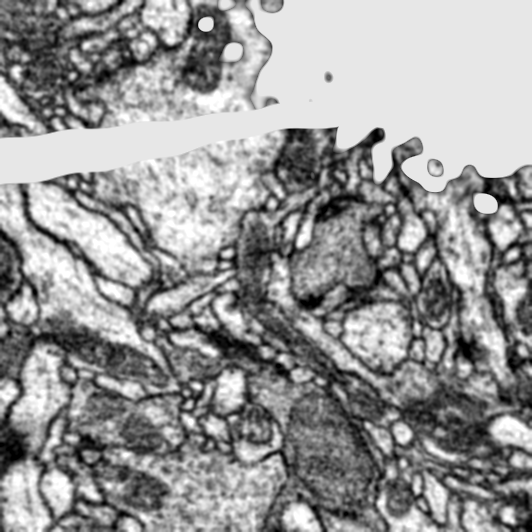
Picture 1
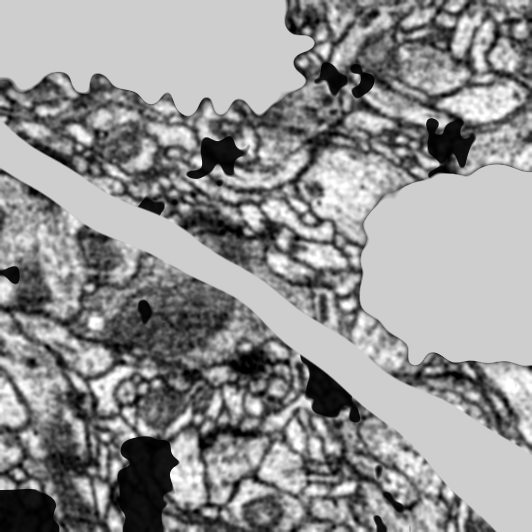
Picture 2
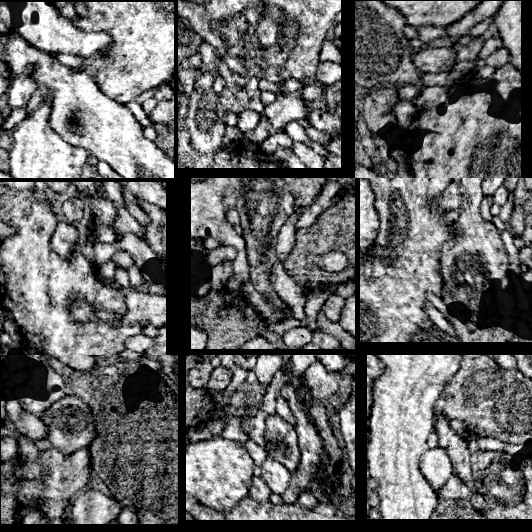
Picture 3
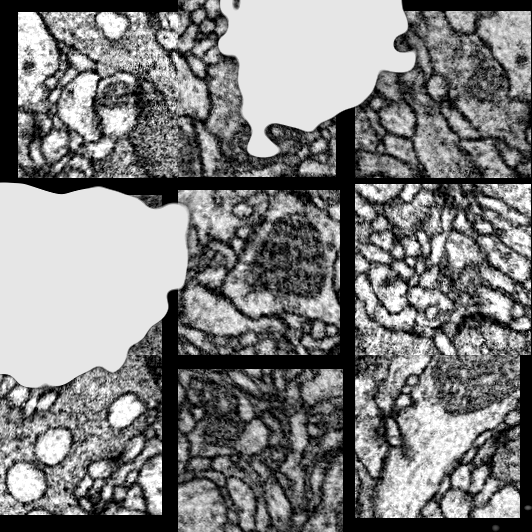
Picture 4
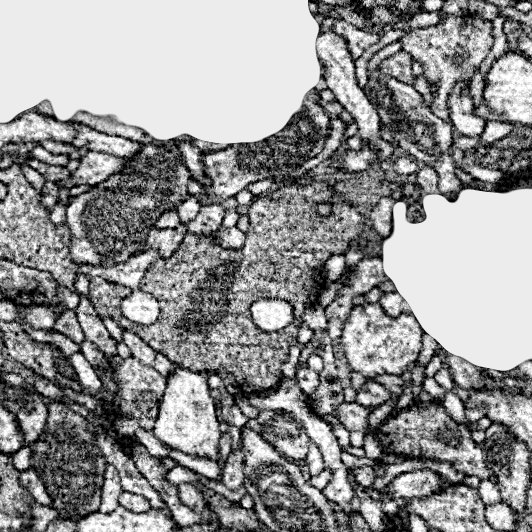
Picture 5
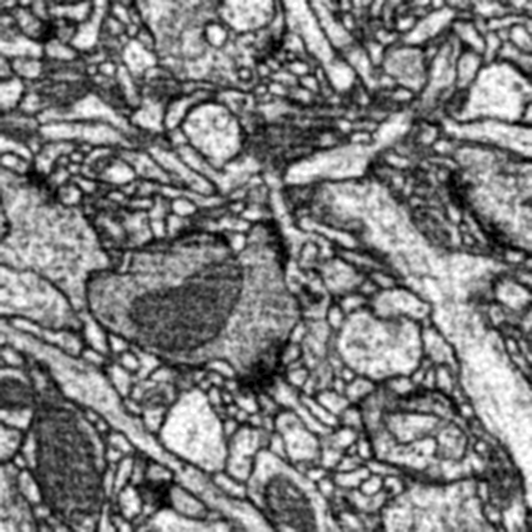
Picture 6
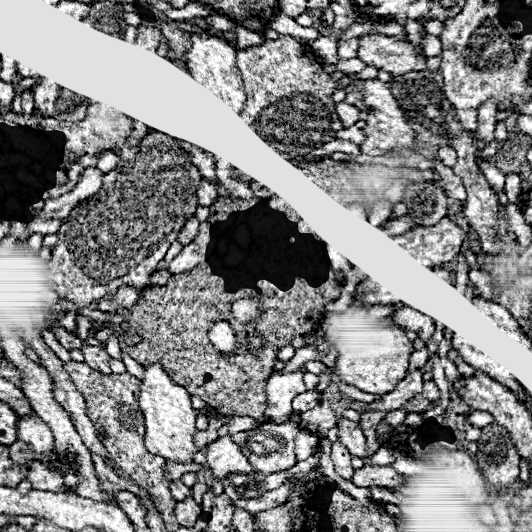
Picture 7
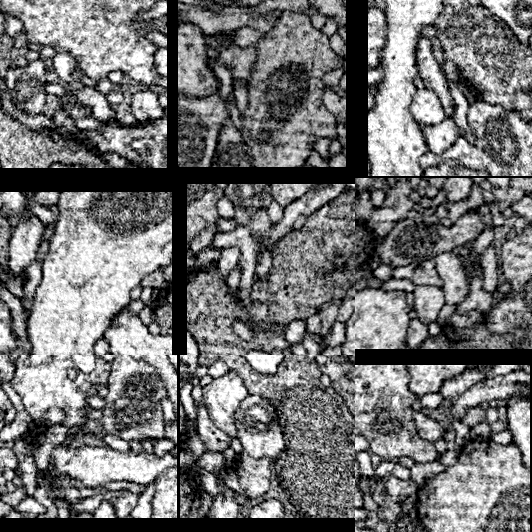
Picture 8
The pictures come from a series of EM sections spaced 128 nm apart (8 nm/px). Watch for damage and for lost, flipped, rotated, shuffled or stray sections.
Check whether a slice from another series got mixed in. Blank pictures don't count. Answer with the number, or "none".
none

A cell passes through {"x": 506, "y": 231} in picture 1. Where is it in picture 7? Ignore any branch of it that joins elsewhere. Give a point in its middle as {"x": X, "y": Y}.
{"x": 426, "y": 247}

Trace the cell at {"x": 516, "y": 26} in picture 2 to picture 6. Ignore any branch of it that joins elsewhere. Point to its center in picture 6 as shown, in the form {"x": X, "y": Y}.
{"x": 526, "y": 43}

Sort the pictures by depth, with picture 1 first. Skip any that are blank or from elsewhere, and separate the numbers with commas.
1, 3, 8, 4, 7, 5, 6, 2

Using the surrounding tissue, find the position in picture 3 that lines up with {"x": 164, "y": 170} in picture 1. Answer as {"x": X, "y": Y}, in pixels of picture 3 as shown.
{"x": 493, "y": 142}

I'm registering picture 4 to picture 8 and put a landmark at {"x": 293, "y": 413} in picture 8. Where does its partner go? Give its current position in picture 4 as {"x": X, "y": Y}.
{"x": 140, "y": 85}

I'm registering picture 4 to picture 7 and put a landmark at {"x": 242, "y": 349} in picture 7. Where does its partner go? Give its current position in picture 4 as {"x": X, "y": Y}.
{"x": 42, "y": 488}

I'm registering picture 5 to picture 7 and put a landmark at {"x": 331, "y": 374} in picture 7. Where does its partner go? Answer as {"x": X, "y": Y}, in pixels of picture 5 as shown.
{"x": 342, "y": 349}

